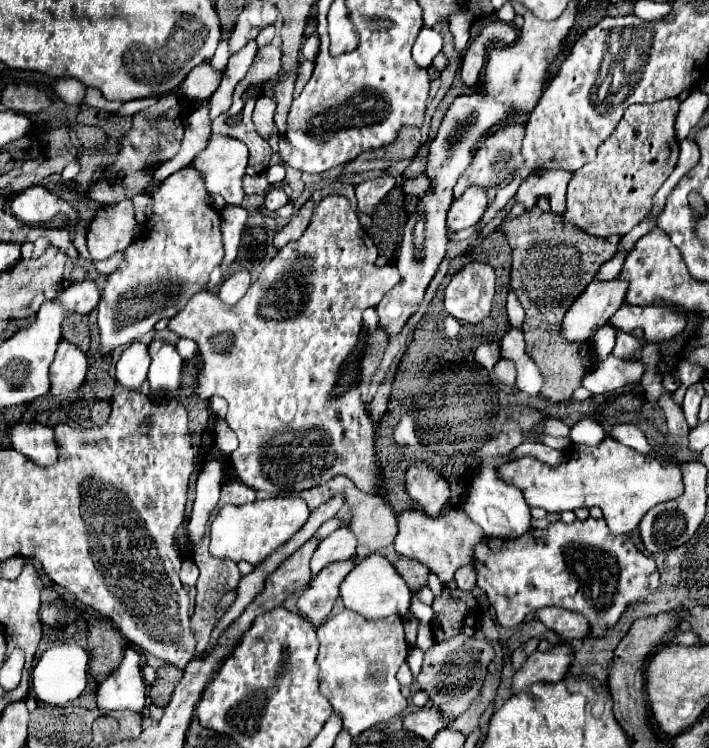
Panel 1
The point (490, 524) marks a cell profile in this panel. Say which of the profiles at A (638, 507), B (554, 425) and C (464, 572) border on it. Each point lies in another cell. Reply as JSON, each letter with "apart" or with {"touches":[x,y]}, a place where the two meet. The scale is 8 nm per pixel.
{"A":{"touches":[514,485]},"B":"apart","C":"apart"}

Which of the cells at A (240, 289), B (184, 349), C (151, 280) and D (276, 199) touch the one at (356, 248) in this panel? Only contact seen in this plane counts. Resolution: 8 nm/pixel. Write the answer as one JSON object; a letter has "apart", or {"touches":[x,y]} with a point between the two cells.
{"A":{"touches":[237,302]},"B":{"touches":[191,339]},"C":{"touches":[187,302]},"D":"apart"}

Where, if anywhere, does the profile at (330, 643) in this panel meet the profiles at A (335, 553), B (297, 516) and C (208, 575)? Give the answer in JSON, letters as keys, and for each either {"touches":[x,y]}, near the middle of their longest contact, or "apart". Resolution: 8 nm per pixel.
{"A":"apart","B":"apart","C":"apart"}

